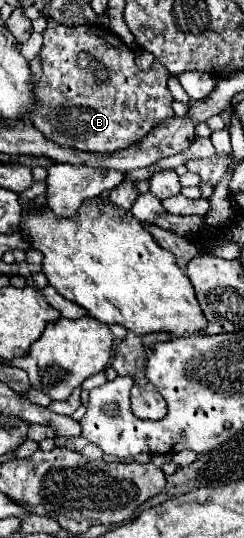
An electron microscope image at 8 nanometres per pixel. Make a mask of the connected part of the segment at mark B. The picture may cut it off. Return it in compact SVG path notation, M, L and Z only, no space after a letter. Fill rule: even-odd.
M51 18L47 22L49 26L43 32L45 40L41 48L43 76L35 88L37 98L35 98L35 108L31 110L31 122L49 140L53 140L59 146L69 146L83 152L117 152L133 144L139 144L143 136L147 136L157 124L161 124L161 120L173 118L173 108L171 108L173 98L167 90L169 72L165 72L165 66L153 62L149 70L141 70L135 64L135 52L107 28L63 26ZM75 52L87 52L91 58L99 60L105 66L105 70L111 72L109 80L97 82L91 70L85 70L79 64L75 64Z

